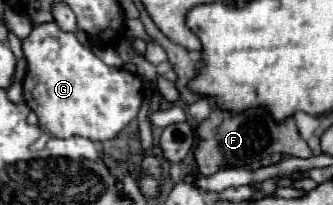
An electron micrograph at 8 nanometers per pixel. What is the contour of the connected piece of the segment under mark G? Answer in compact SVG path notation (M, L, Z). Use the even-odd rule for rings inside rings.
M56 23L36 25L32 33L22 39L22 51L28 61L28 71L24 79L24 101L28 107L38 115L38 125L42 129L39 142L30 146L33 150L45 147L50 137L86 137L90 141L106 141L116 137L136 115L144 99L144 85L136 73L126 71L124 67L110 67L100 61L90 47L84 47L74 33L64 33L58 29Z

